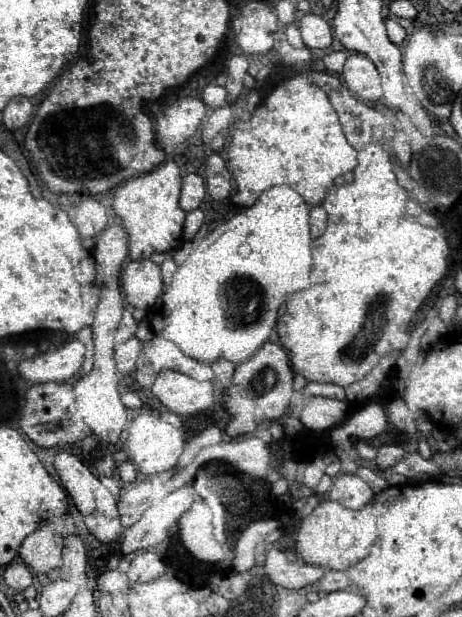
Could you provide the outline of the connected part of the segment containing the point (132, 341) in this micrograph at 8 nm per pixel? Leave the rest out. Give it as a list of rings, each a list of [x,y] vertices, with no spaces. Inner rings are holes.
[[[129,338],[127,342],[119,344],[115,348],[115,362],[117,362],[117,370],[121,374],[133,374],[135,366],[137,366],[137,358],[141,354],[141,342],[137,338]]]

